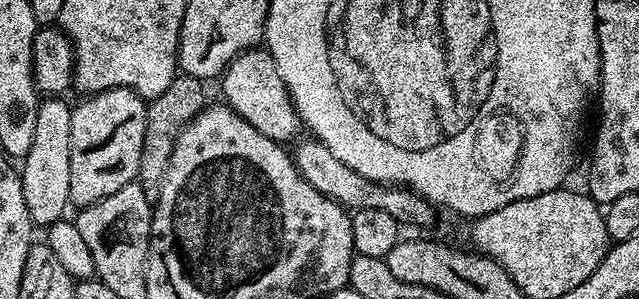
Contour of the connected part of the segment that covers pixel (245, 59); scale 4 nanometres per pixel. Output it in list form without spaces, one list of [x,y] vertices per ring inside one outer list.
[[[267,48],[247,49],[245,53],[236,56],[224,70],[223,81],[223,100],[235,113],[242,115],[250,127],[262,131],[262,135],[288,143],[288,140],[291,142],[297,136],[296,132],[301,132],[302,122],[296,114],[296,108],[292,106],[292,96],[288,94],[286,83],[282,83],[282,75],[278,75],[278,67]]]

